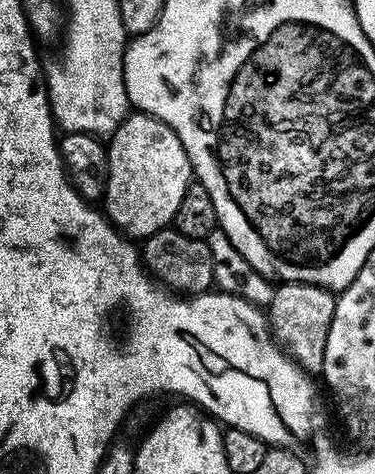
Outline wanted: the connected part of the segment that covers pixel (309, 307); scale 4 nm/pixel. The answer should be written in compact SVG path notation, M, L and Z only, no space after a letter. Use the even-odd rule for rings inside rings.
M287 281L275 288L268 306L270 332L283 353L311 375L321 374L328 327L332 323L336 297L329 289L303 281Z

